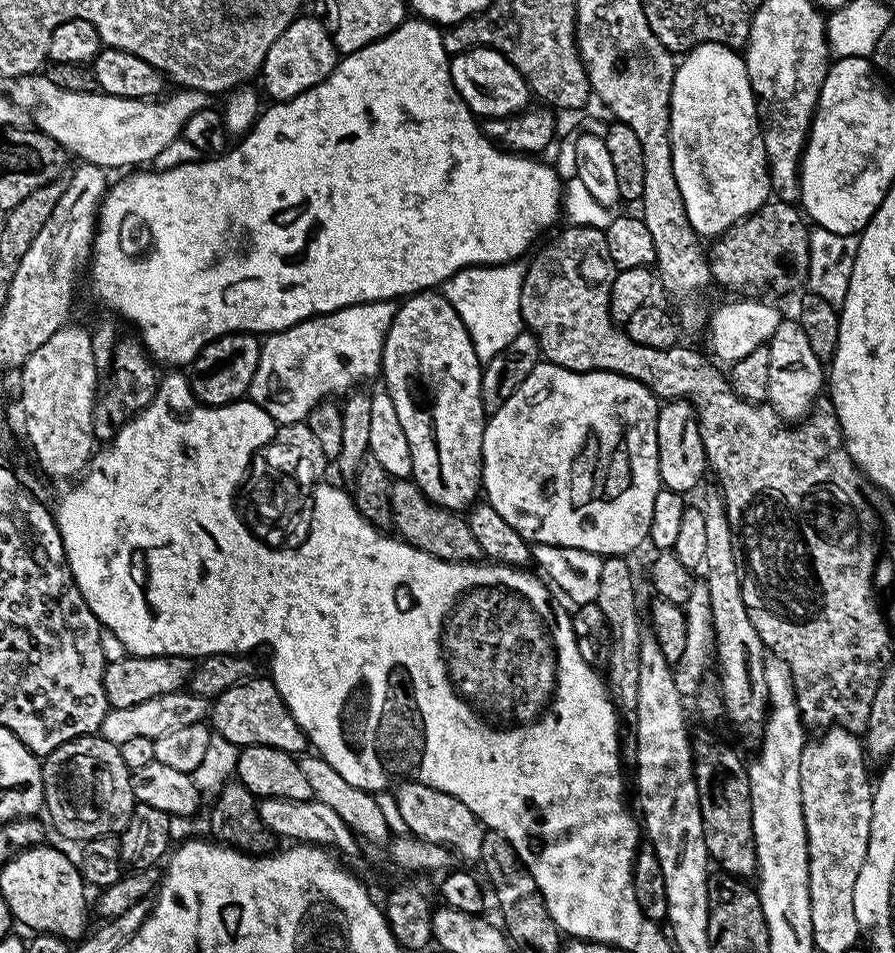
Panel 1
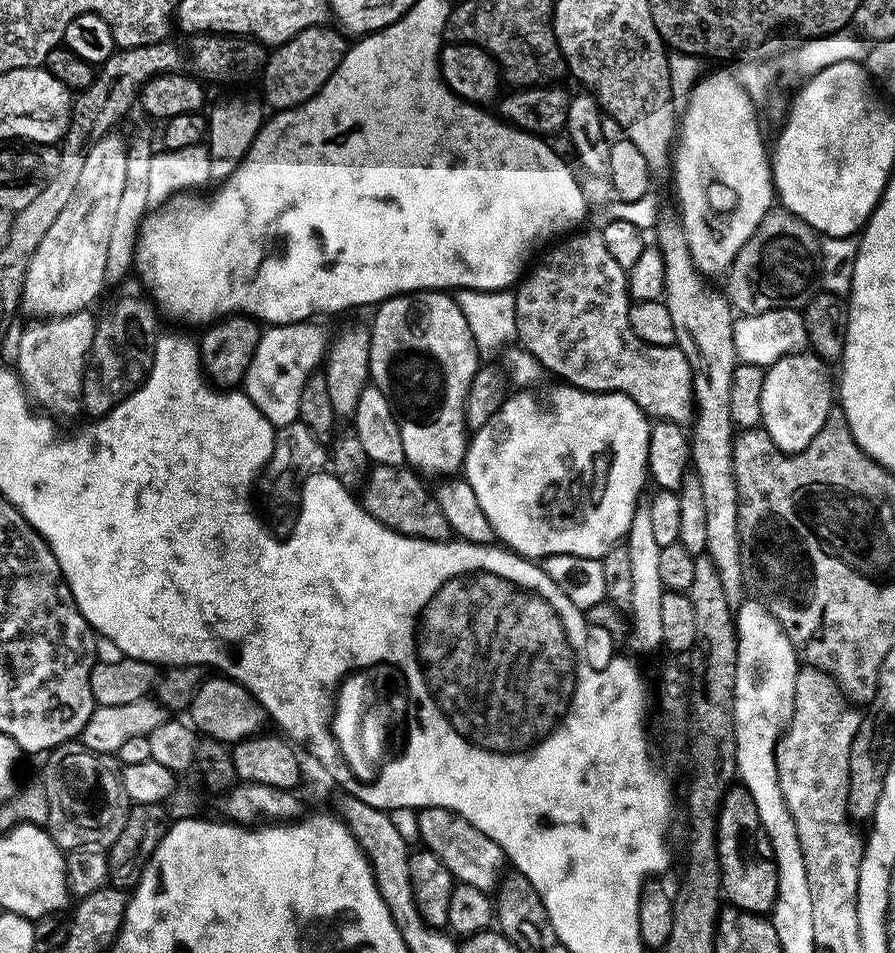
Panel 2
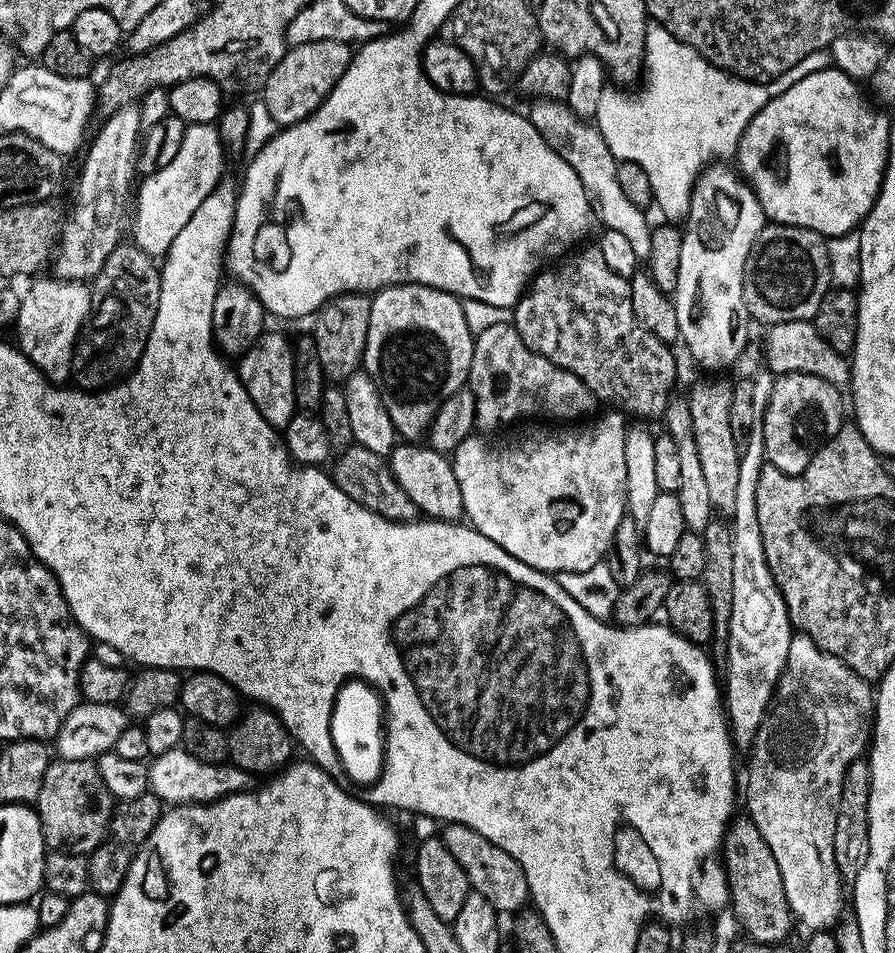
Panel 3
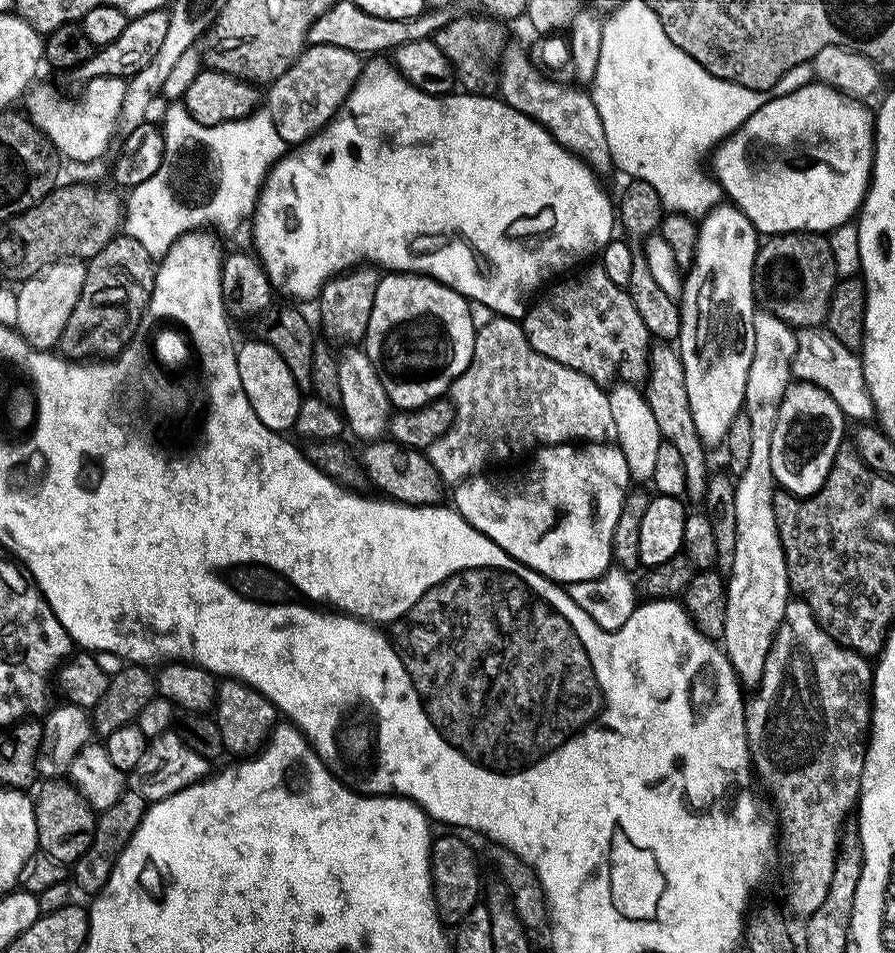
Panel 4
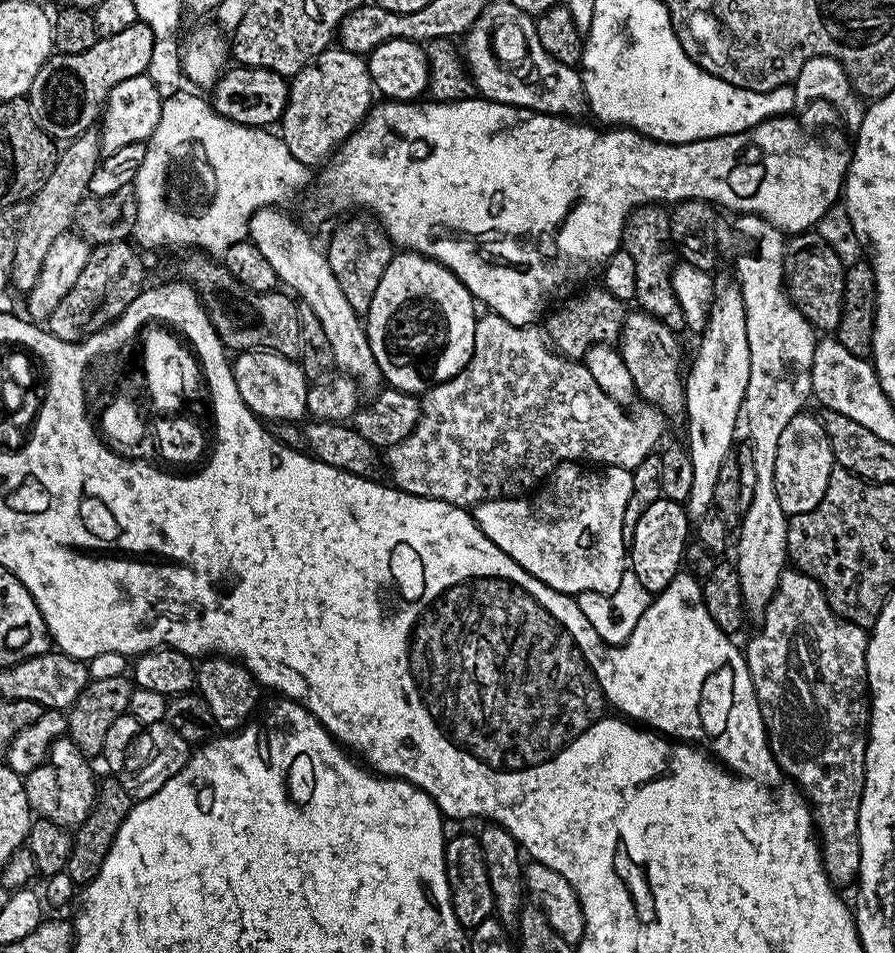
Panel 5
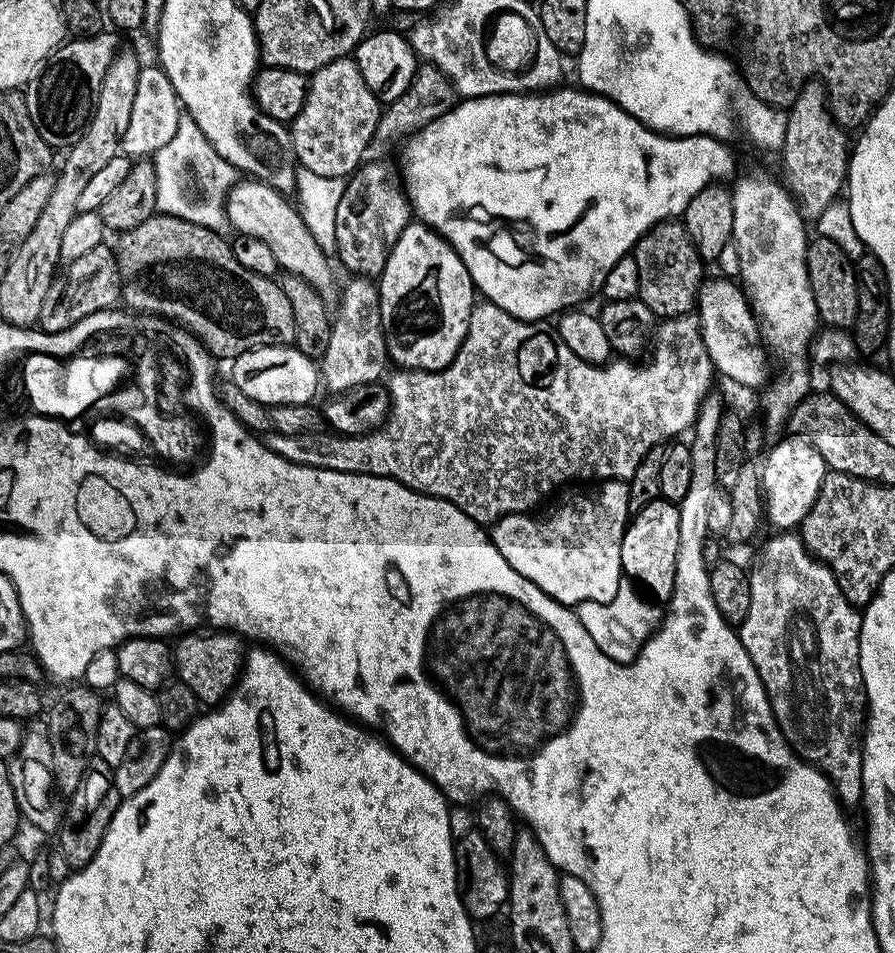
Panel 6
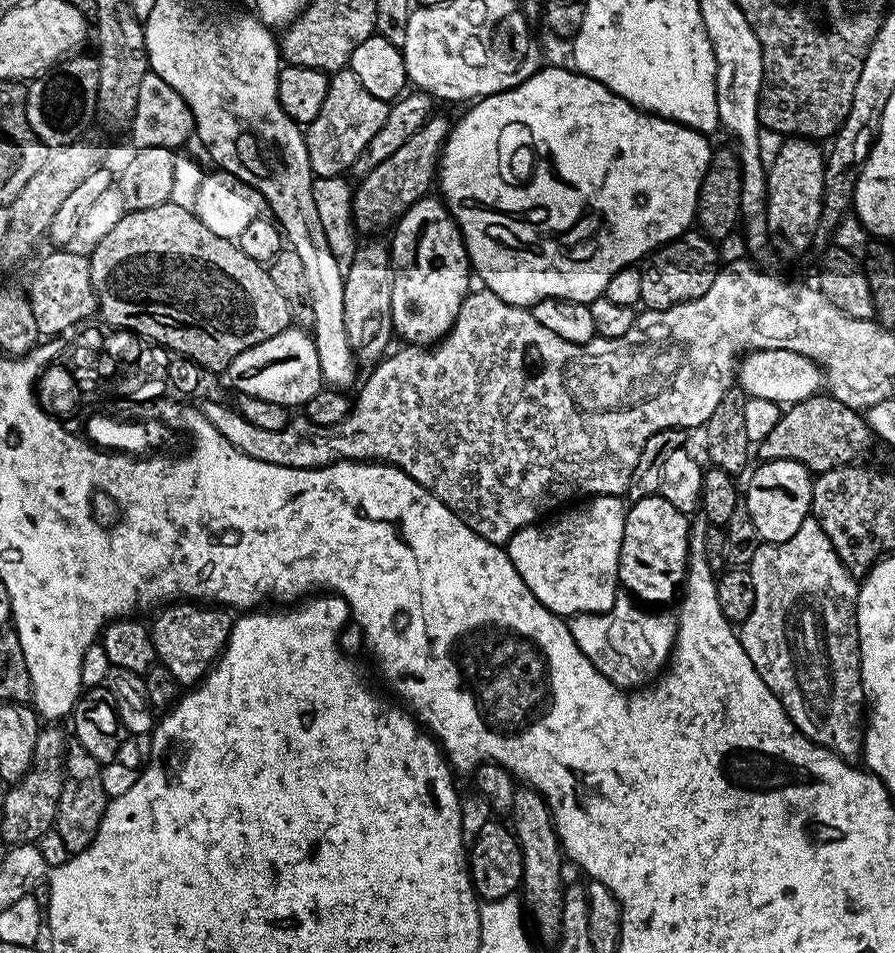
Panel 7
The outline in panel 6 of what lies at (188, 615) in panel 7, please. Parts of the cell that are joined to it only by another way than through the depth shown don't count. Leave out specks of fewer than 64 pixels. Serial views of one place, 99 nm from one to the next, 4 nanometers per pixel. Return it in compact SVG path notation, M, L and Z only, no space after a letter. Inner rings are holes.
M192 630L181 635L176 642L176 648L174 644L175 679L181 684L190 686L190 690L194 690L196 699L201 705L215 706L221 703L235 688L240 678L246 659L245 641L231 630Z

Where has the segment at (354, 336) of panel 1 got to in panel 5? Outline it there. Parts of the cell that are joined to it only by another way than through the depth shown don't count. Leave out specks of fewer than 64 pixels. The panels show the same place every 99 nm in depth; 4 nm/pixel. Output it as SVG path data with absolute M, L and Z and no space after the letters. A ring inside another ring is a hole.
M244 350L240 354L240 357L235 357L232 373L238 382L238 394L242 394L242 402L246 402L248 409L265 422L271 420L303 421L308 410L306 394L308 393L310 382L304 376L304 371L300 369L299 363L295 359L279 356L276 352L267 350Z

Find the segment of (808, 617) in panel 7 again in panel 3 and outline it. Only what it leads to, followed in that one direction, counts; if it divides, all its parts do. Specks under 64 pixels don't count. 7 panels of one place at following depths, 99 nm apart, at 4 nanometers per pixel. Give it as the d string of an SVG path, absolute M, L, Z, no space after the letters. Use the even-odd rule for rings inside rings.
M803 634L793 635L790 642L790 650L786 658L784 673L780 676L776 684L776 690L771 704L768 705L768 712L764 715L764 720L760 723L760 729L756 732L756 739L751 745L752 765L748 768L748 809L747 815L758 826L762 838L766 838L766 846L770 846L770 854L778 862L782 870L782 886L788 899L788 905L793 917L800 920L808 927L808 930L828 930L832 923L840 916L840 911L844 908L844 888L845 881L840 878L840 871L834 858L834 826L836 825L836 803L842 794L842 778L846 778L846 770L851 766L854 753L852 748L867 749L870 744L870 737L874 731L874 688L869 681L864 680L850 666L846 666L834 654L826 654L821 650L809 636Z

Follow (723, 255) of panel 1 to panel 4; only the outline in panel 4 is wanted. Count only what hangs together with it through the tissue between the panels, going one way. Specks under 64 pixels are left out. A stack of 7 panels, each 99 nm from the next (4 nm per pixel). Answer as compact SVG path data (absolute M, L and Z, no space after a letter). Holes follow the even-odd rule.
M784 232L781 236L767 237L757 247L754 283L762 297L763 307L791 324L793 329L818 328L827 321L837 279L834 254L827 235Z

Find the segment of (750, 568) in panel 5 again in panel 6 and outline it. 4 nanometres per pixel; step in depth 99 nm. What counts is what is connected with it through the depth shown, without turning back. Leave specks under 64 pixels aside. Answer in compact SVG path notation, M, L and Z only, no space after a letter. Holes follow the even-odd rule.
M760 168L742 172L735 177L736 185L730 188L734 206L732 244L734 252L736 248L736 260L740 263L738 280L758 321L763 343L784 367L780 376L773 375L767 387L759 393L764 424L770 431L776 432L787 425L793 410L810 392L810 345L817 335L816 324L820 320L806 266L810 232L804 229L806 221L791 193L777 177L776 181Z

